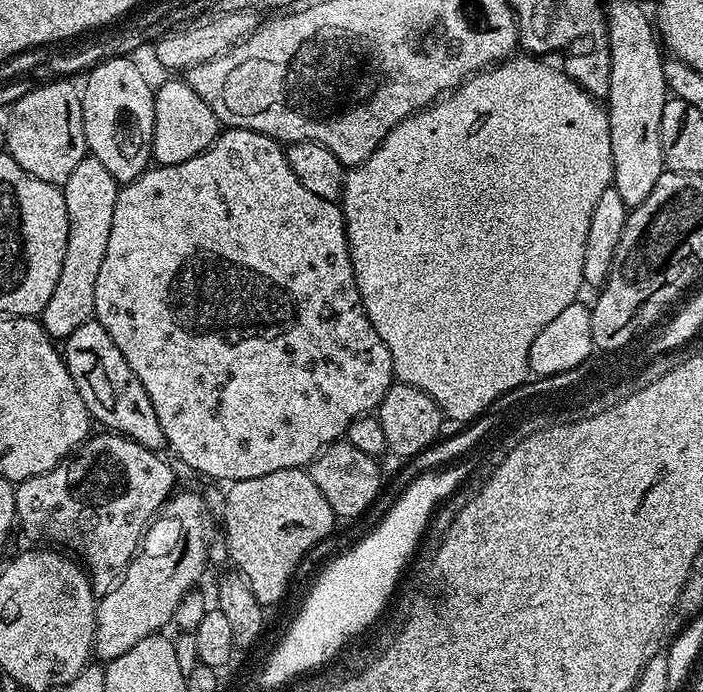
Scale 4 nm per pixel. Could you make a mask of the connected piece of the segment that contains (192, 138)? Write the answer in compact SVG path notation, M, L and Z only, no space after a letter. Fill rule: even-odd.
M187 79L168 80L154 92L154 138L152 158L157 165L181 164L206 151L220 135L220 119L189 86Z

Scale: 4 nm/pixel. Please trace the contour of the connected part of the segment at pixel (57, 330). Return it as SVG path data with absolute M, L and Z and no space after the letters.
M86 154L70 178L62 186L66 214L68 215L68 241L66 258L62 258L62 274L54 285L50 302L40 311L38 317L46 334L53 341L68 339L78 326L82 326L94 316L94 286L98 286L98 270L102 270L102 258L106 258L106 242L110 242L110 222L114 222L114 202L118 191L118 181L94 158Z

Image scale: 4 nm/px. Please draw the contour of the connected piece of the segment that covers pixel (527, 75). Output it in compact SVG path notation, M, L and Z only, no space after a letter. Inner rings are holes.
M516 54L511 58L471 76L466 83L452 89L427 108L413 112L398 122L364 164L347 169L344 177L342 207L344 229L348 235L348 253L352 273L357 281L362 306L378 330L378 338L386 342L392 359L393 377L426 394L440 407L449 421L472 422L495 400L514 391L529 379L524 373L530 346L538 333L566 306L577 303L576 287L584 284L582 258L586 233L590 231L590 214L602 198L602 190L610 187L610 153L608 150L608 113L585 88L575 84L559 67L543 64L532 54Z

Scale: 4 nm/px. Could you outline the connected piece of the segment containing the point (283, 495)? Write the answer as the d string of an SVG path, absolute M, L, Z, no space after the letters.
M283 468L274 470L274 474L262 474L262 478L234 480L227 488L228 497L224 500L224 540L228 543L228 556L236 563L235 571L244 577L261 606L276 604L283 598L288 588L288 579L295 574L300 559L331 534L332 523L337 523L338 517L304 468Z

